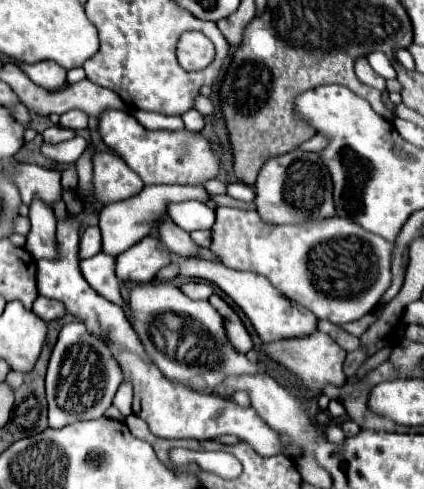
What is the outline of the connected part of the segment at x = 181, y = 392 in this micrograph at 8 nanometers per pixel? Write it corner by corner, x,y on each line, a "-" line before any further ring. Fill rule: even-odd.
72,215
58,219
56,223
56,245
58,245
58,257
56,259
40,259
36,263
36,283
38,283
38,293
62,301
66,311
72,313
74,317
82,319
96,337
102,337
104,343
108,343
110,351
116,355
116,361
122,367
124,379
128,379
134,387
134,403
132,409
134,413
144,419
150,425
150,431
156,437
164,439
218,439
222,435
236,435
244,443
248,443
258,455
270,457
280,453
280,441
274,429
270,429
258,415
252,411
252,407
244,409
236,405
230,399
220,399
212,397
206,393
198,393
182,383
174,383
168,377
162,375
162,371
156,367
156,363
148,357
142,341
138,339
136,331
128,323
124,309
116,303
106,301
104,297
92,293
88,289
88,283
80,275
78,269
78,241
80,241
80,221

